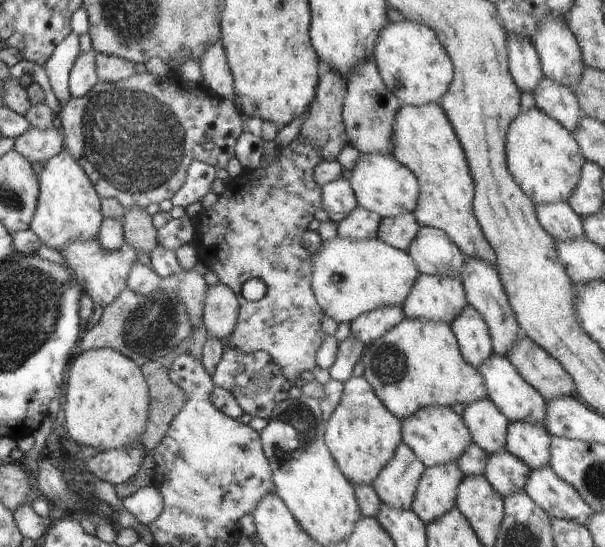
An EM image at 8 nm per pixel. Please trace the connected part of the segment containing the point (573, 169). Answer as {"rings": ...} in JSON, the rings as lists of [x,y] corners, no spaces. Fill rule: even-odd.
{"rings":[[[538,107],[520,113],[510,122],[506,135],[506,158],[514,182],[532,200],[535,208],[540,204],[568,202],[570,194],[580,182],[585,161],[574,135]]]}

